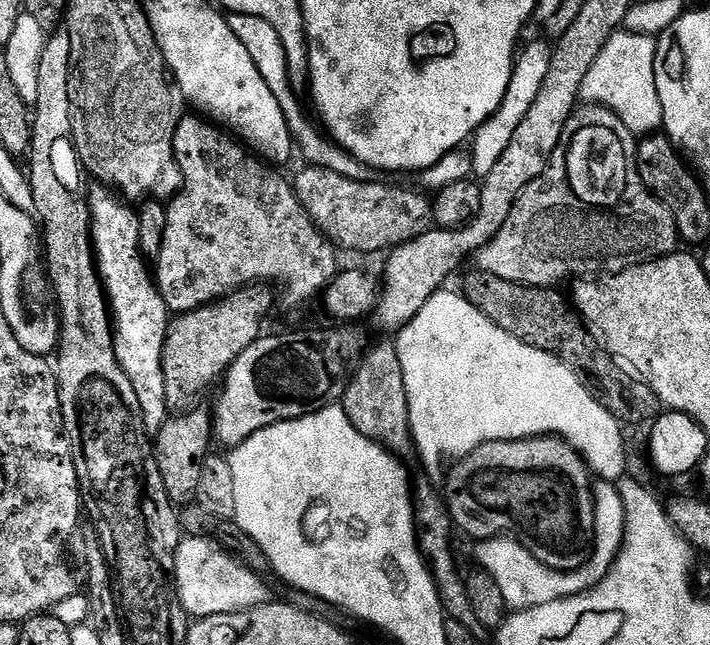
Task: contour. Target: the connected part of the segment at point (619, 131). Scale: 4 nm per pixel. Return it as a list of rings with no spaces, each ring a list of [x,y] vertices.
[[[577,107],[566,122],[566,130],[548,168],[522,190],[495,238],[475,253],[475,267],[481,272],[506,278],[506,282],[531,288],[556,288],[577,278],[596,278],[671,256],[678,248],[676,223],[670,210],[658,202],[638,174],[637,143],[637,137],[610,109]]]

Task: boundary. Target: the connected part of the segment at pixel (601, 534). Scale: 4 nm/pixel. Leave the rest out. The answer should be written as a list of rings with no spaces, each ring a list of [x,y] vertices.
[[[597,479],[595,481],[592,496],[596,499],[596,539],[592,549],[592,555],[588,561],[580,568],[575,568],[572,572],[563,572],[562,570],[554,570],[550,566],[546,566],[542,562],[538,562],[538,558],[534,558],[534,554],[530,554],[530,550],[526,550],[526,546],[519,539],[508,540],[507,535],[497,536],[490,540],[481,540],[475,546],[476,560],[483,571],[490,574],[490,578],[494,578],[494,582],[498,582],[498,586],[502,589],[502,598],[506,598],[509,609],[519,610],[522,608],[533,608],[534,606],[546,606],[546,602],[558,602],[562,598],[570,598],[582,594],[586,590],[590,590],[594,586],[598,586],[598,582],[602,582],[602,578],[606,578],[606,574],[612,568],[613,562],[616,561],[616,553],[620,551],[622,542],[624,541],[624,527],[626,526],[626,510],[622,506],[622,494],[619,487],[613,481]]]

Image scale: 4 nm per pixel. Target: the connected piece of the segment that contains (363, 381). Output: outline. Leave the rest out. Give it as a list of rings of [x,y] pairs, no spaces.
[[[395,343],[376,344],[365,351],[356,365],[352,379],[342,397],[344,413],[363,436],[376,444],[381,444],[393,454],[412,452],[412,427],[408,417],[408,395],[406,378],[402,374],[402,362],[398,362],[398,350]]]

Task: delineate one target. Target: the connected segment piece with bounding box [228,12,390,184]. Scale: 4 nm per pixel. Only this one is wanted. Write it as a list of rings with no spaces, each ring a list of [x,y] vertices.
[[[231,13],[228,16],[228,25],[234,34],[238,34],[238,42],[246,46],[250,58],[254,58],[254,66],[258,66],[258,74],[266,86],[278,98],[278,106],[282,106],[282,115],[286,117],[286,126],[290,130],[295,147],[305,156],[307,163],[314,168],[322,170],[334,170],[334,174],[342,174],[342,178],[354,178],[354,182],[378,182],[379,184],[389,183],[389,173],[378,170],[374,166],[366,166],[366,162],[358,162],[346,149],[341,148],[335,140],[326,138],[323,131],[318,132],[304,117],[303,108],[296,104],[294,86],[288,78],[288,63],[286,62],[286,50],[282,50],[282,38],[278,38],[278,30],[266,22],[266,18],[254,18],[250,14]]]

